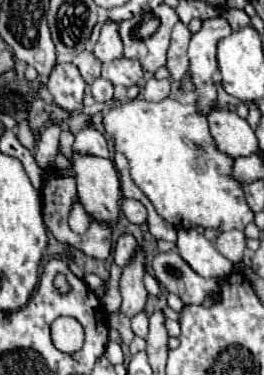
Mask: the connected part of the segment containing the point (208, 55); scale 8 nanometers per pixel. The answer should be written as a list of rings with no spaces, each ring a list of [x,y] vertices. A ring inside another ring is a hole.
[[[223,17],[203,21],[199,33],[191,37],[189,43],[189,75],[193,89],[197,93],[197,111],[207,115],[217,107],[217,87],[213,83],[213,73],[217,71],[217,43],[231,35],[231,27]]]

